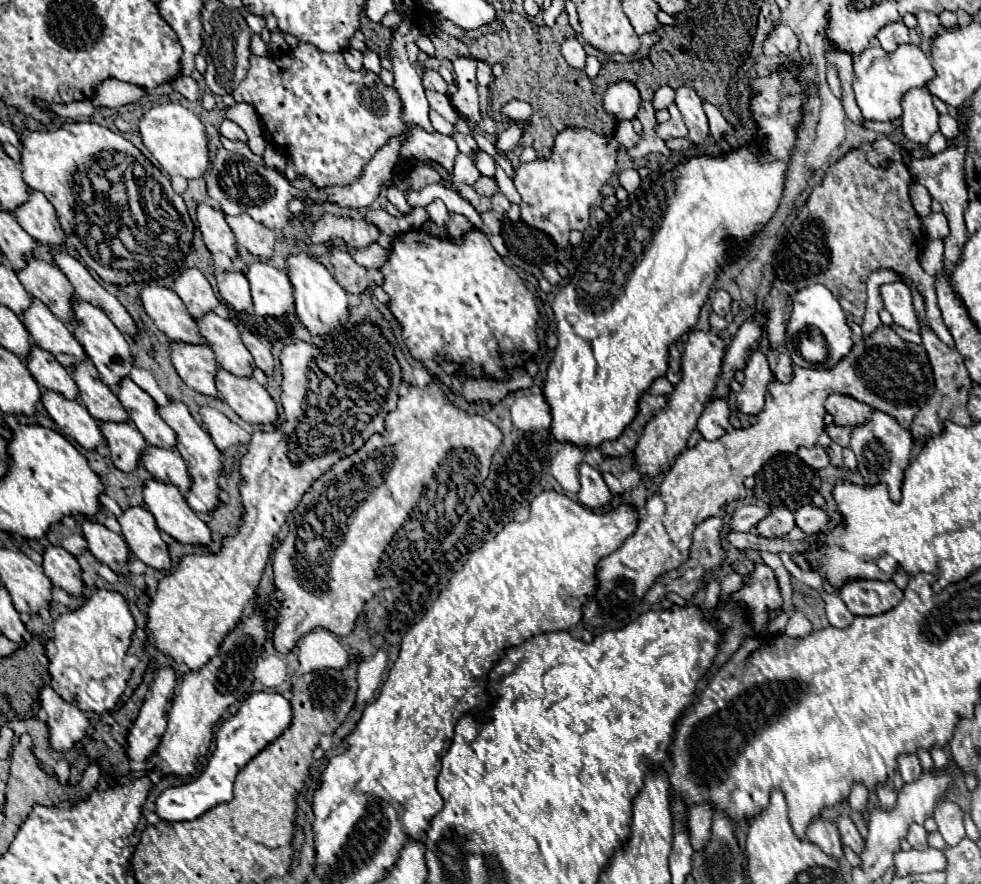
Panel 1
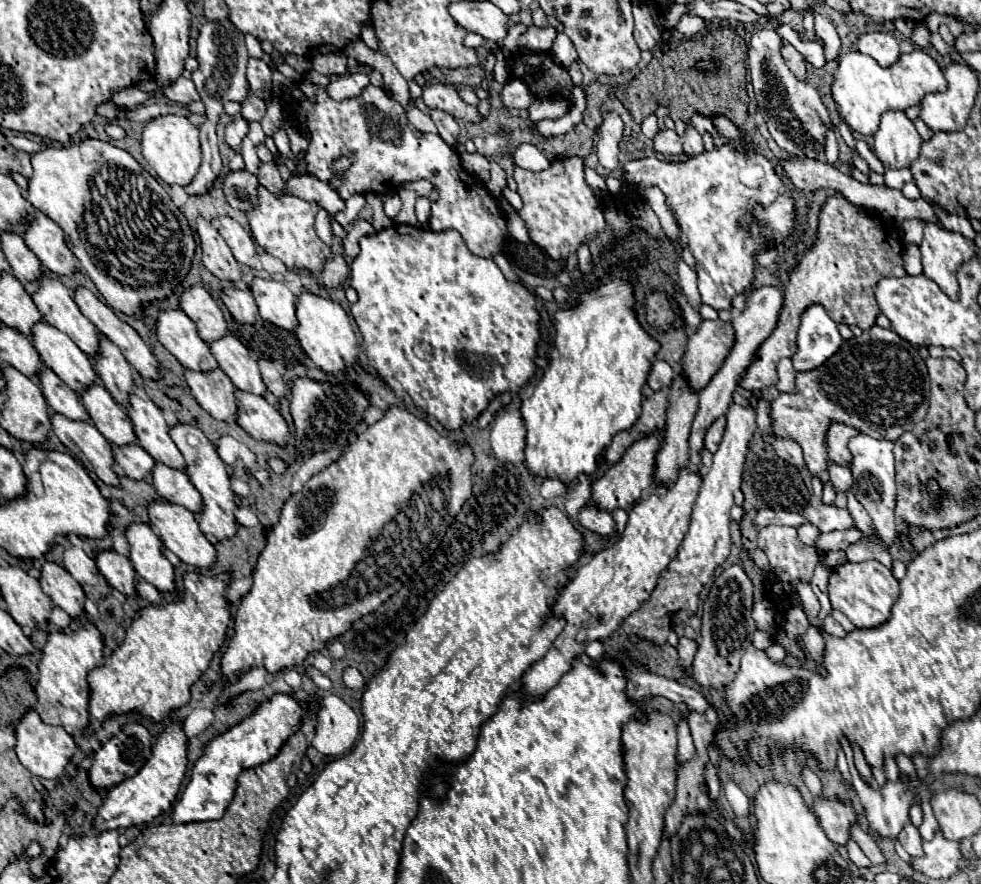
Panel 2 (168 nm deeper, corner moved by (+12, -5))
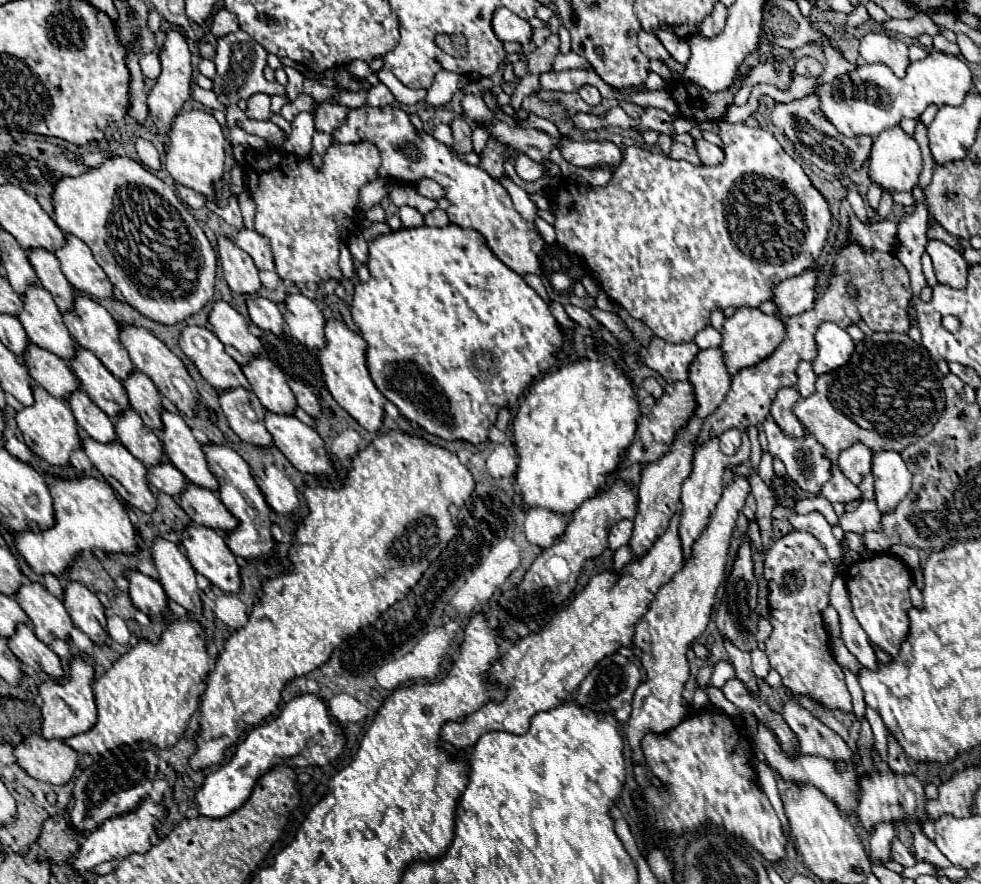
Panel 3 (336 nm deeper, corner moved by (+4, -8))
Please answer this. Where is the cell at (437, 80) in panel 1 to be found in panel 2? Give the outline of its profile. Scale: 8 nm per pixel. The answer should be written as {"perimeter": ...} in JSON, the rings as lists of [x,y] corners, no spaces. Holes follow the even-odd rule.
{"perimeter":[[[428,83],[422,93],[424,103],[430,109],[442,109],[464,123],[478,123],[480,115],[474,105],[466,105],[454,87],[446,87],[442,83]]]}

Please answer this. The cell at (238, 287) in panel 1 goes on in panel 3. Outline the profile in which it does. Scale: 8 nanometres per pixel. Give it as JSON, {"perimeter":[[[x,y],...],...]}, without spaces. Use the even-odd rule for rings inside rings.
{"perimeter":[[[250,296],[248,298],[248,314],[250,314],[250,320],[262,328],[262,330],[268,330],[276,336],[280,336],[284,332],[284,316],[282,312],[278,310],[278,306],[268,300],[268,298],[262,298],[262,296]]]}

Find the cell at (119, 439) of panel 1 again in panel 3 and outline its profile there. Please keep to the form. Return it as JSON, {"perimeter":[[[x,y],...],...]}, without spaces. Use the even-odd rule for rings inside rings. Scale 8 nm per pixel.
{"perimeter":[[[162,462],[160,466],[152,466],[148,470],[148,482],[168,496],[180,496],[184,488],[188,488],[188,478],[170,462]]]}

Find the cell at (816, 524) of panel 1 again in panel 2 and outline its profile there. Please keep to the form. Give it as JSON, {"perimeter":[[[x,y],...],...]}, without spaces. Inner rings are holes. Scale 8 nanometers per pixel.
{"perimeter":[[[808,505],[804,511],[804,519],[814,525],[820,533],[830,533],[830,531],[842,531],[852,527],[852,517],[846,509],[836,509],[830,505],[820,505],[812,507]]]}

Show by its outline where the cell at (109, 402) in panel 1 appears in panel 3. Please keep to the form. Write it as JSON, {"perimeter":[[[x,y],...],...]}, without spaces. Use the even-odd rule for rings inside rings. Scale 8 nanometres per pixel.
{"perimeter":[[[126,410],[118,416],[116,434],[120,444],[124,444],[146,468],[160,464],[166,456],[160,436],[144,426],[142,418],[134,410]]]}

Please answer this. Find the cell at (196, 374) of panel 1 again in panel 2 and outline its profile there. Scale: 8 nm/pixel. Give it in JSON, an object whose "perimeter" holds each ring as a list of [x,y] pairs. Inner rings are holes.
{"perimeter":[[[186,369],[184,377],[192,391],[192,397],[204,411],[222,421],[236,419],[236,399],[234,399],[236,387],[224,375],[222,369],[212,369],[208,373]]]}

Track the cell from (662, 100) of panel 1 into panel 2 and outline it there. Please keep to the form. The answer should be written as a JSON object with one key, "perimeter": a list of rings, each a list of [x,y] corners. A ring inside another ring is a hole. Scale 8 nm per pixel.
{"perimeter":[[[648,115],[644,121],[642,121],[642,133],[646,135],[646,137],[654,137],[656,135],[656,131],[658,131],[660,127],[658,127],[658,119],[656,119],[656,115]]]}

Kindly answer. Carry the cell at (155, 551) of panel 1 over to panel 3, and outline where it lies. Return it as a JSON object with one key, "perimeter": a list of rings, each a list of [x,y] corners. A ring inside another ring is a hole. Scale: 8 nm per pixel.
{"perimeter":[[[158,538],[152,548],[154,566],[160,574],[160,584],[164,586],[170,600],[178,602],[192,614],[202,614],[200,588],[196,584],[196,570],[192,568],[186,554],[172,542]]]}

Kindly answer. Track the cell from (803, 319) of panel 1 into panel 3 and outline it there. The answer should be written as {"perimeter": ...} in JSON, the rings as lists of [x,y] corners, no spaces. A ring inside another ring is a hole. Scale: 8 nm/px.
{"perimeter":[[[824,322],[818,328],[816,344],[818,344],[818,356],[812,362],[812,366],[818,376],[844,366],[854,352],[854,342],[848,336],[848,332],[832,322]]]}

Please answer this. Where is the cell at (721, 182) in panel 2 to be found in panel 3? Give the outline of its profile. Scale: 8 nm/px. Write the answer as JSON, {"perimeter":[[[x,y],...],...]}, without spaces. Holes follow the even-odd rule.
{"perimeter":[[[720,122],[720,132],[722,132],[722,144],[724,144],[724,154],[726,160],[718,166],[694,166],[686,160],[674,160],[664,154],[654,154],[648,150],[642,150],[638,146],[628,146],[626,156],[622,164],[614,170],[614,178],[608,182],[608,186],[586,186],[586,184],[568,184],[556,194],[556,200],[552,204],[554,216],[556,216],[556,238],[560,244],[564,244],[570,252],[582,254],[584,260],[588,262],[588,268],[592,276],[598,280],[600,288],[636,320],[642,320],[650,330],[664,338],[666,342],[692,342],[694,336],[710,324],[710,314],[714,310],[724,310],[728,306],[742,308],[742,306],[760,306],[762,302],[774,298],[774,288],[778,282],[798,276],[804,270],[808,270],[818,256],[822,254],[828,232],[832,228],[832,212],[830,204],[824,198],[824,194],[810,182],[806,176],[804,168],[800,166],[798,160],[790,158],[780,142],[766,130],[762,128],[748,128],[742,122],[738,124],[728,124]]]}

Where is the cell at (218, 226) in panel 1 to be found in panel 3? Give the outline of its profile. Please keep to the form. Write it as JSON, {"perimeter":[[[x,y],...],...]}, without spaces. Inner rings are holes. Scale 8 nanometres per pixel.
{"perimeter":[[[218,238],[218,256],[224,270],[224,280],[228,282],[232,292],[238,294],[256,294],[260,290],[258,268],[252,258],[236,248],[236,244],[228,238]]]}

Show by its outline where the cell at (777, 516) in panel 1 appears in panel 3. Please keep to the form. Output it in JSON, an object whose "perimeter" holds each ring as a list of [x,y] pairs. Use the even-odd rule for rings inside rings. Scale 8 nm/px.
{"perimeter":[[[790,532],[776,540],[766,552],[764,578],[768,582],[768,620],[774,628],[766,640],[766,654],[772,668],[782,676],[782,684],[790,688],[792,694],[808,696],[820,706],[852,712],[852,698],[844,682],[844,672],[830,654],[830,638],[822,622],[830,584],[836,578],[824,546],[808,532]]]}

